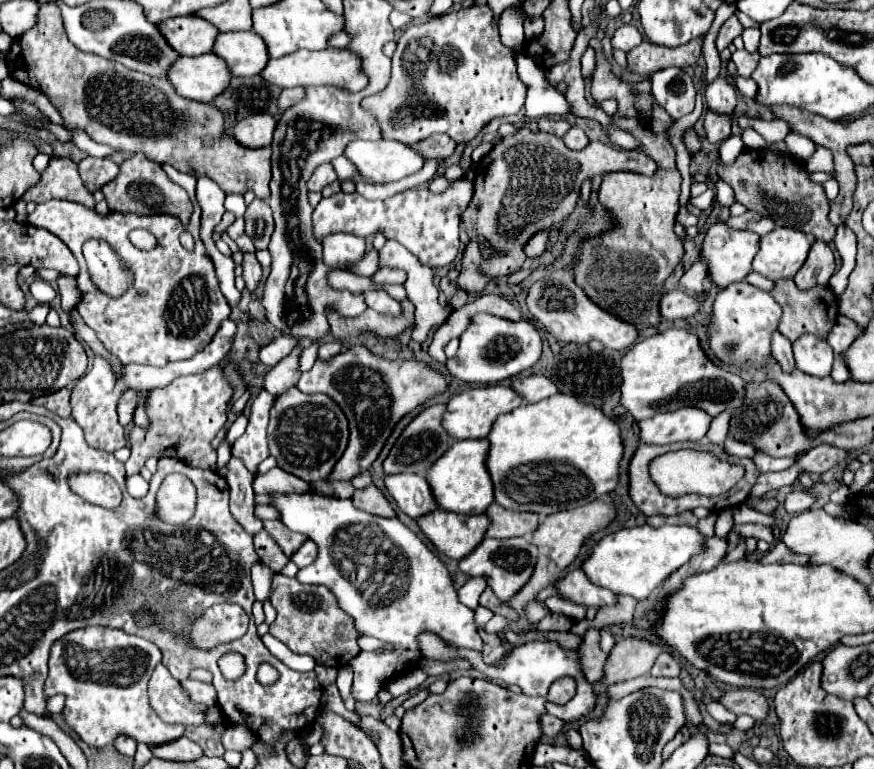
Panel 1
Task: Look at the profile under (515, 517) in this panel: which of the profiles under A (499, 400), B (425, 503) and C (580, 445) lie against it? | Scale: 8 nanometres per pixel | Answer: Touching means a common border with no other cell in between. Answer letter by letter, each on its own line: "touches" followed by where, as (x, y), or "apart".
A: apart
B: apart
C: touches (518, 510)

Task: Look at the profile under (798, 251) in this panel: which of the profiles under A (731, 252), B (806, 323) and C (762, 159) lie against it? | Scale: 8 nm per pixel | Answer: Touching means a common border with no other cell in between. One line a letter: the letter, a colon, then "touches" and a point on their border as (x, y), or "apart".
A: touches (756, 254)
B: touches (784, 278)
C: touches (797, 230)

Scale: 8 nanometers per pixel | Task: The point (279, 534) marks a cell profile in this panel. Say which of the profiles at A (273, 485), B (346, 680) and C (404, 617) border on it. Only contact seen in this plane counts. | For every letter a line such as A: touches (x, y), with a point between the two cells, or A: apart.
A: apart
B: apart
C: touches (293, 530)

